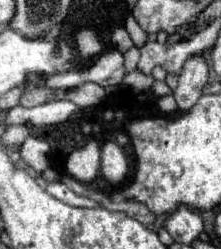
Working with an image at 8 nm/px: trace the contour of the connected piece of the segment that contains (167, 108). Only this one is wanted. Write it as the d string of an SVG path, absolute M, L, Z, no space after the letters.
M166 95L158 98L156 104L159 111L165 115L171 114L178 109L173 95Z

